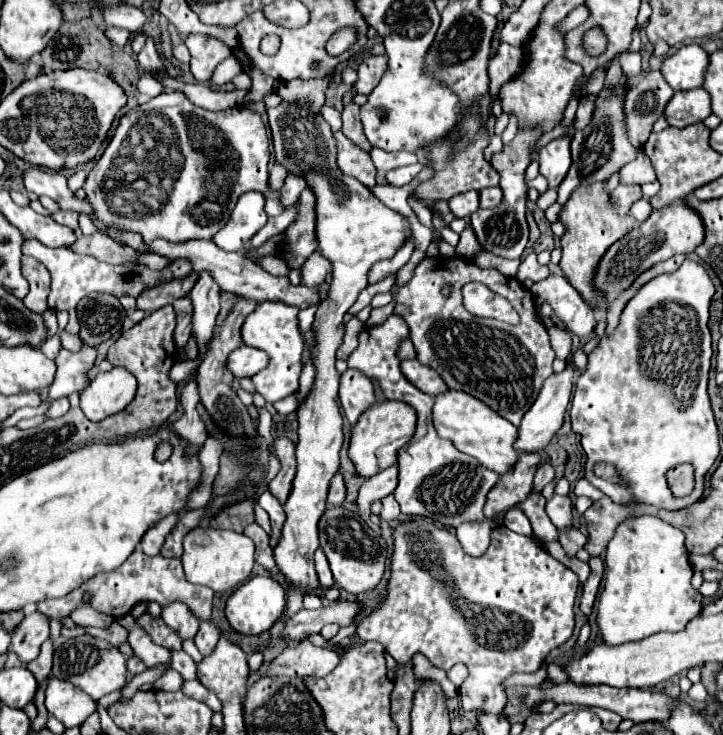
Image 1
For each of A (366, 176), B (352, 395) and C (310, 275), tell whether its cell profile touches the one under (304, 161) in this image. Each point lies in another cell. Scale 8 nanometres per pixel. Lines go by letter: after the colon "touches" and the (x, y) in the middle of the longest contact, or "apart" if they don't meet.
A: touches (342, 169)
B: touches (337, 397)
C: touches (325, 259)

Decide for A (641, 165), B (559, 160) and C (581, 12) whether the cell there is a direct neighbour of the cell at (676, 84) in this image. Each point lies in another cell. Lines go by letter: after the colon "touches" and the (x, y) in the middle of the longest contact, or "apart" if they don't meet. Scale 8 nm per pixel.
A: apart
B: apart
C: apart

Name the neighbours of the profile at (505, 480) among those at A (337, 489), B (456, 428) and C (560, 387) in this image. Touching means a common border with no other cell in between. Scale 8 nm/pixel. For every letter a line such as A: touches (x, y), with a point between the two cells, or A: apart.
A: apart
B: touches (511, 466)
C: touches (530, 452)

